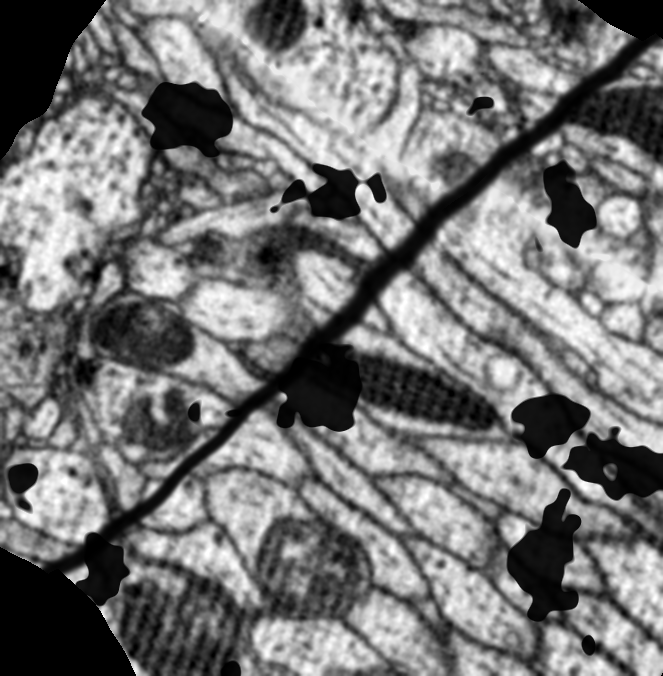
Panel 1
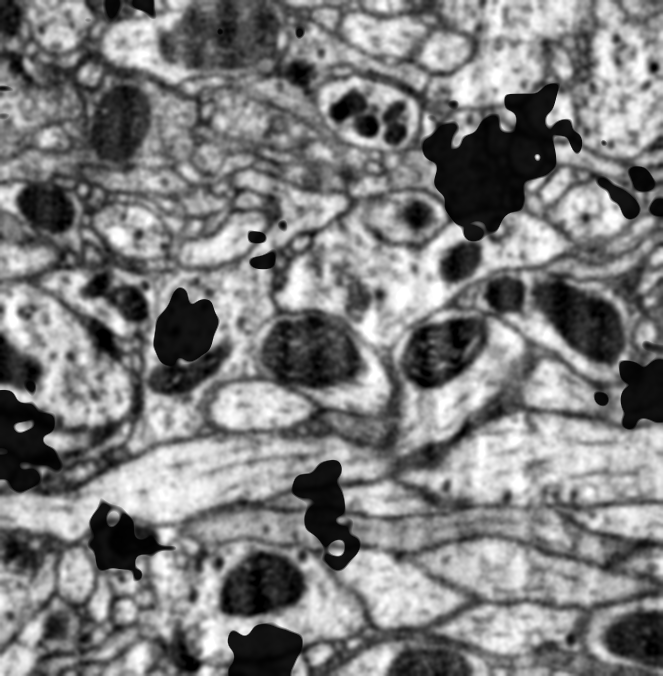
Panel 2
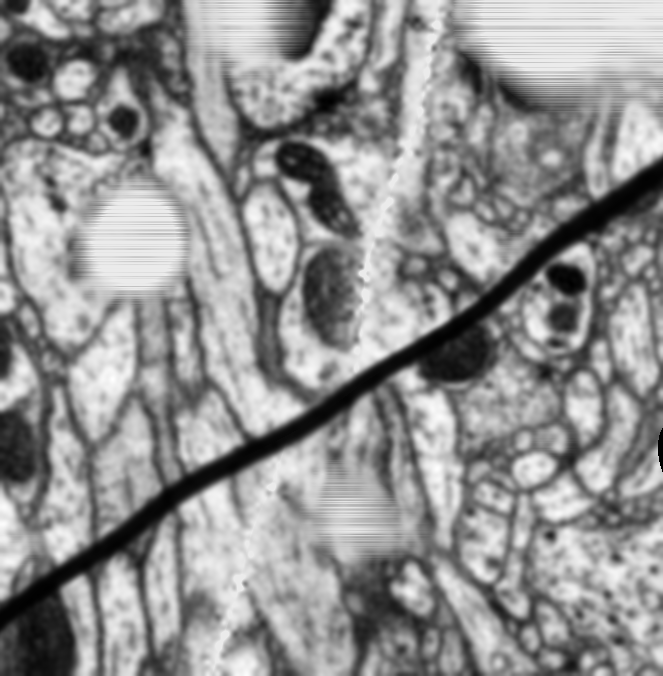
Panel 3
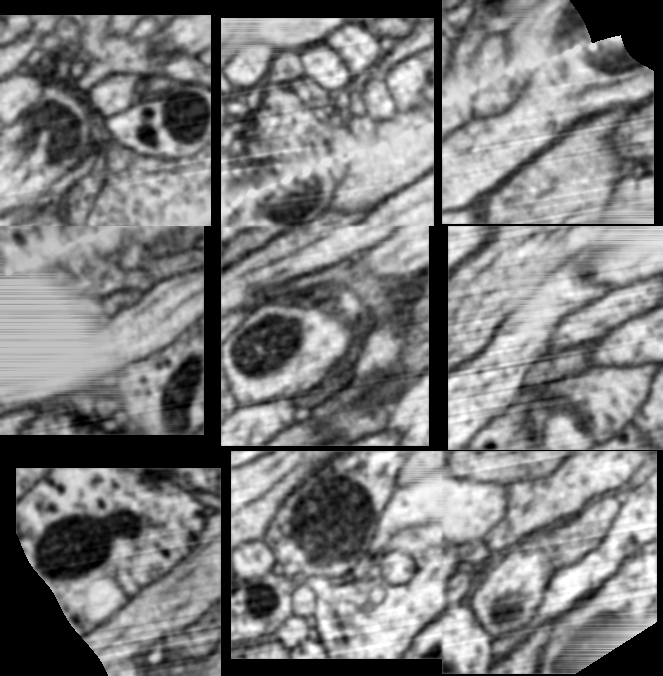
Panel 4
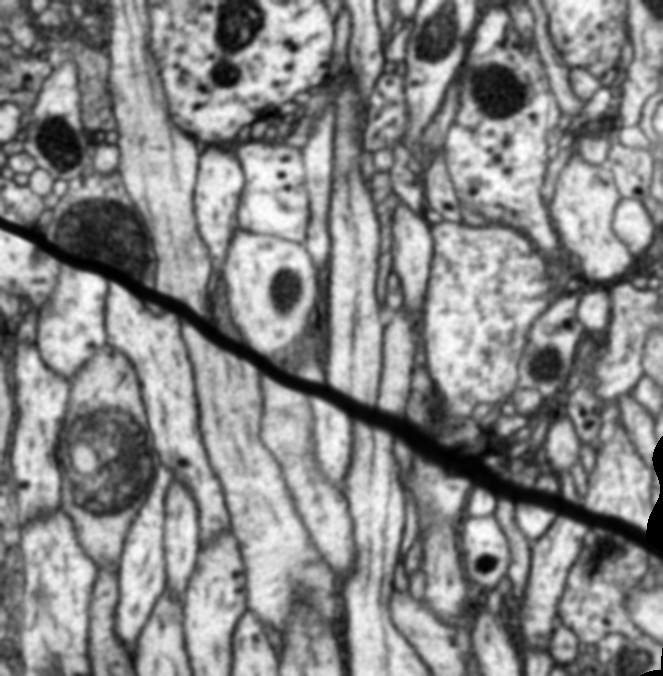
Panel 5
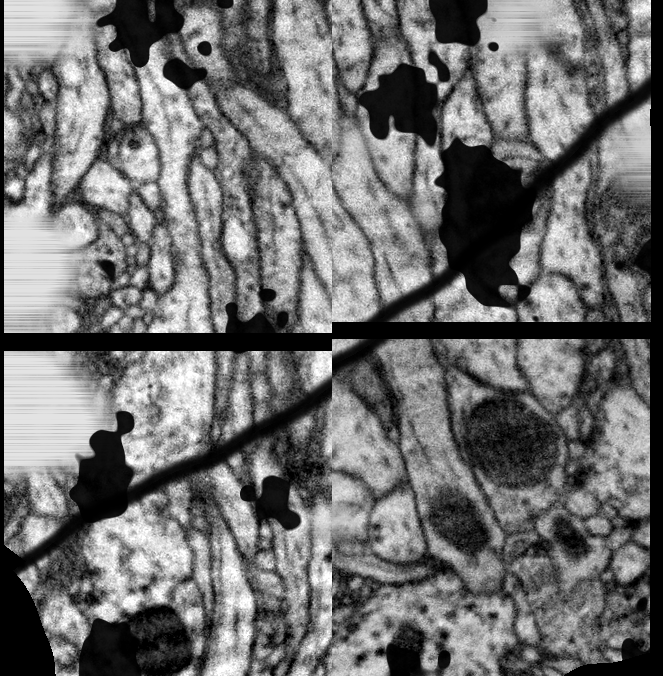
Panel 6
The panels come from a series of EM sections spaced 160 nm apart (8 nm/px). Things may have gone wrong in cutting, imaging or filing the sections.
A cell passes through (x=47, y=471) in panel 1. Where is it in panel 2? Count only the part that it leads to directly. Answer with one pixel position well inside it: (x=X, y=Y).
(x=250, y=600)

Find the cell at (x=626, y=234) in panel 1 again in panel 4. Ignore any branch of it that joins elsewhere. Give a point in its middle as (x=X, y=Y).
(x=324, y=65)

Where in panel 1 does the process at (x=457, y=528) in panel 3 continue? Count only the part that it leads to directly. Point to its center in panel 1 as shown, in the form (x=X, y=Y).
(x=625, y=320)

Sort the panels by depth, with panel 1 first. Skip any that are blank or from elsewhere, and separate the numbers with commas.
1, 6, 5, 4, 3, 2

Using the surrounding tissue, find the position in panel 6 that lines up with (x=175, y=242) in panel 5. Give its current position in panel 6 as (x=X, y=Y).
(x=438, y=451)

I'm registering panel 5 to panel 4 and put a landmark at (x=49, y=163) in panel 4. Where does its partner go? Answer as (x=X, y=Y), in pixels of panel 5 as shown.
(x=569, y=217)

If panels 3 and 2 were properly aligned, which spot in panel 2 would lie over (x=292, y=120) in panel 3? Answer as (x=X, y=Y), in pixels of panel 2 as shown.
(x=119, y=376)

